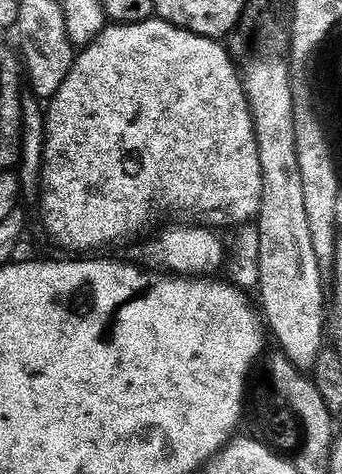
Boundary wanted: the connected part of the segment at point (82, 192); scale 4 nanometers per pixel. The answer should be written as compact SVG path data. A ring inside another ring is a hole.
M152 19L136 25L112 24L76 56L74 68L45 109L43 188L37 206L47 228L47 237L53 244L68 249L71 255L91 255L94 249L103 249L106 245L118 246L123 243L123 233L131 233L131 229L135 229L131 193L127 193L127 189L123 189L123 193L99 193L99 165L103 165L103 169L107 169L107 165L119 165L119 157L127 153L113 151L113 135L119 133L135 141L145 137L145 149L151 153L151 161L155 161L159 177L163 177L163 193L167 193L167 205L175 209L176 219L188 217L191 220L188 222L216 227L225 224L227 217L231 221L239 216L258 218L265 178L255 138L255 121L251 117L251 106L247 103L247 93L239 80L235 62L230 52L219 45L222 44L218 40L199 37L186 29L176 29L168 21ZM123 55L125 61L137 67L137 71L133 72L129 99L123 101L117 111L117 115L123 113L123 117L115 117L117 121L113 123L109 95L111 71L117 71L117 67L121 71Z

